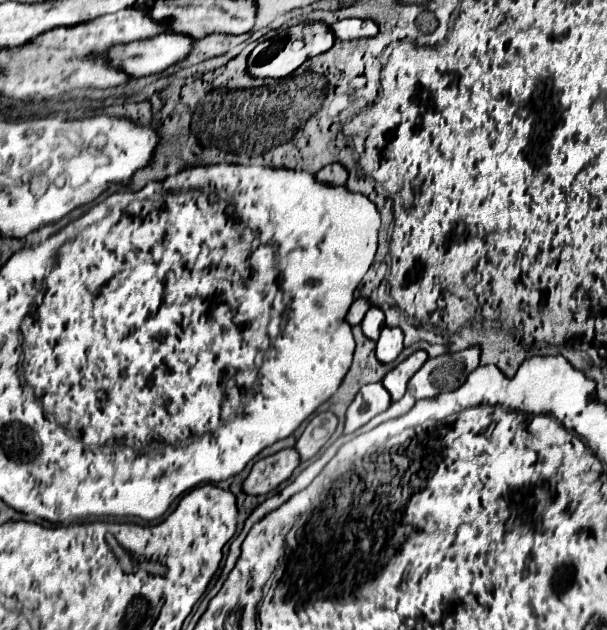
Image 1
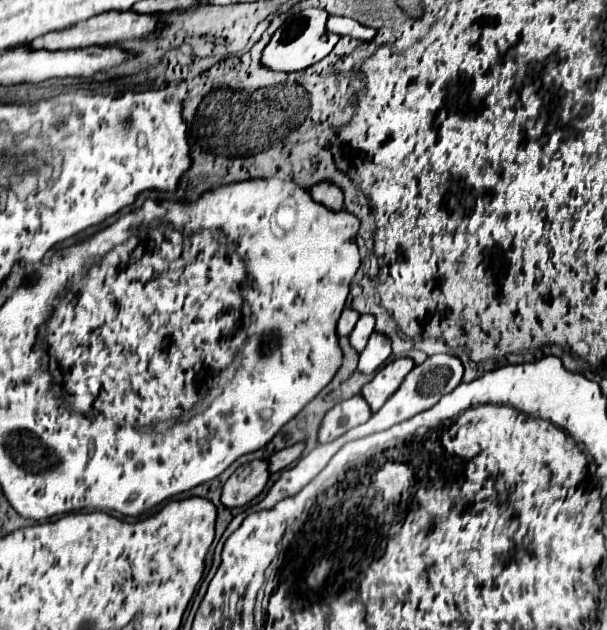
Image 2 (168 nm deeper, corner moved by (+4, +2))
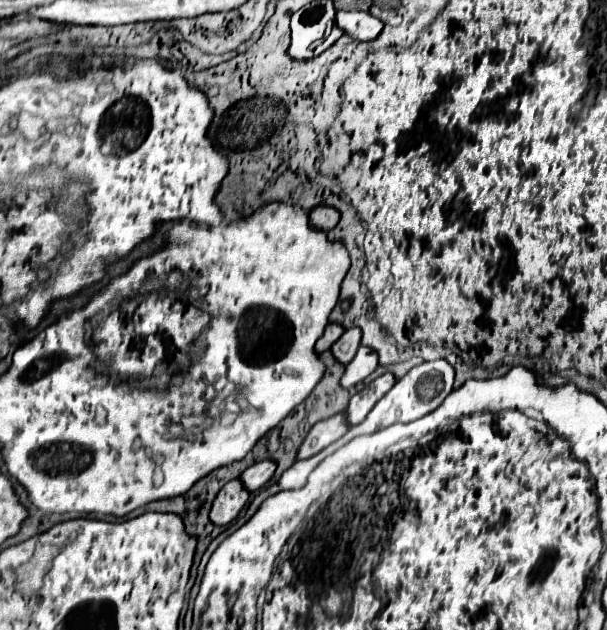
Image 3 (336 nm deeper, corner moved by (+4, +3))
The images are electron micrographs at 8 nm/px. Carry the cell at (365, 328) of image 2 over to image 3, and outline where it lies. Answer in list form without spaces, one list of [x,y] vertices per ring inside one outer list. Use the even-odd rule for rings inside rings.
[[[346,329],[344,335],[332,345],[334,357],[336,357],[338,361],[342,361],[344,365],[346,365],[348,361],[352,361],[352,357],[356,355],[356,349],[360,347],[360,337],[362,337],[360,329]]]

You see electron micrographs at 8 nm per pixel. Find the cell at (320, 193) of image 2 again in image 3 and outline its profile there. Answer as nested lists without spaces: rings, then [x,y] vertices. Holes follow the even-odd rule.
[[[316,205],[310,211],[310,217],[312,217],[312,225],[316,225],[318,229],[326,229],[326,231],[330,231],[340,221],[340,213],[328,205]]]

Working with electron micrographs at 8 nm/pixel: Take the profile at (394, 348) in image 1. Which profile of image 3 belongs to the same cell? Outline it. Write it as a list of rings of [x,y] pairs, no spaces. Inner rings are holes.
[[[360,347],[358,353],[356,353],[356,357],[346,367],[346,373],[342,377],[342,385],[344,387],[354,387],[354,385],[362,383],[376,367],[378,367],[376,351]]]

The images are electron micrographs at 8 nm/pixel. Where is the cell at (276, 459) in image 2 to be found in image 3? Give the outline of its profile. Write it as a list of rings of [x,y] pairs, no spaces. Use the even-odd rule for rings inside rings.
[[[258,461],[256,465],[248,467],[240,475],[240,479],[244,481],[244,487],[248,491],[258,491],[260,487],[264,487],[272,479],[274,471],[276,471],[276,461]]]

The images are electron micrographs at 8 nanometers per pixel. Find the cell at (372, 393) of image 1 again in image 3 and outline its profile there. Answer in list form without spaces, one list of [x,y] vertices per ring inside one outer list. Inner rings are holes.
[[[346,411],[344,413],[336,413],[332,415],[330,419],[324,419],[324,421],[318,421],[308,437],[304,439],[302,447],[298,449],[298,459],[308,459],[312,455],[316,455],[318,451],[322,451],[324,447],[328,447],[330,443],[338,441],[340,437],[344,437],[348,433],[350,425],[348,425],[348,417],[346,417]]]

